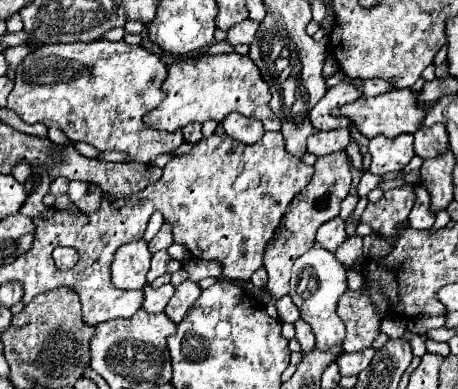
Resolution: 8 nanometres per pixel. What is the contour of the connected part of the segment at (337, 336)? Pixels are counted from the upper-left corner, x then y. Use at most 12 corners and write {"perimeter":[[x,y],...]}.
{"perimeter":[[309,248],[293,264],[291,298],[316,346],[343,344],[337,300],[345,266]]}

